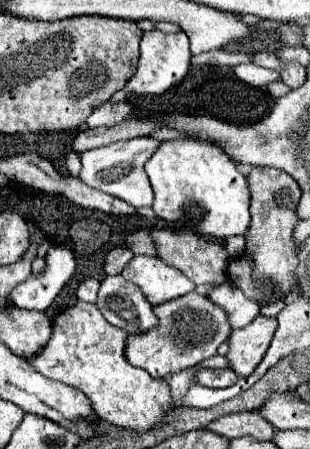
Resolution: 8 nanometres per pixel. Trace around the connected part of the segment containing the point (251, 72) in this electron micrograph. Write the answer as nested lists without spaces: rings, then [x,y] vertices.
[[[239,64],[233,70],[243,82],[247,82],[247,84],[256,88],[266,87],[280,79],[278,72],[267,68],[259,68],[257,64]]]

